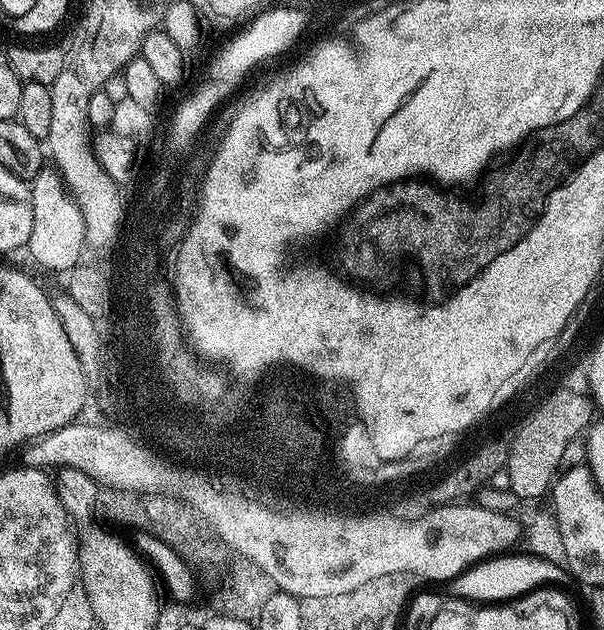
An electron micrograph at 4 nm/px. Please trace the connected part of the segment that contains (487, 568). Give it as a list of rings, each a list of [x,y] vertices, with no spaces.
[[[530,552],[514,554],[499,554],[490,557],[461,572],[451,584],[454,594],[467,599],[464,600],[467,602],[497,604],[512,601],[545,585],[556,585],[555,582],[572,583],[572,573],[564,565],[552,563]]]

